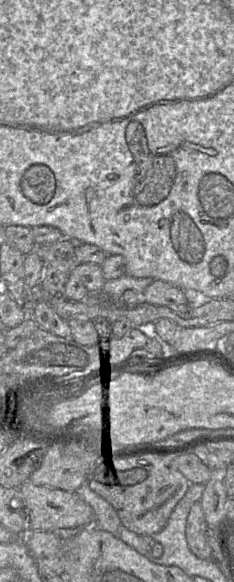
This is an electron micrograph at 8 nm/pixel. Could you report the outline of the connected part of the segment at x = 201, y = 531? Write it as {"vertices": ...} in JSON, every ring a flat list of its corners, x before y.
{"vertices":[[200,501,191,507,185,535,190,550,197,557,212,560,212,548,207,541,207,522]]}

